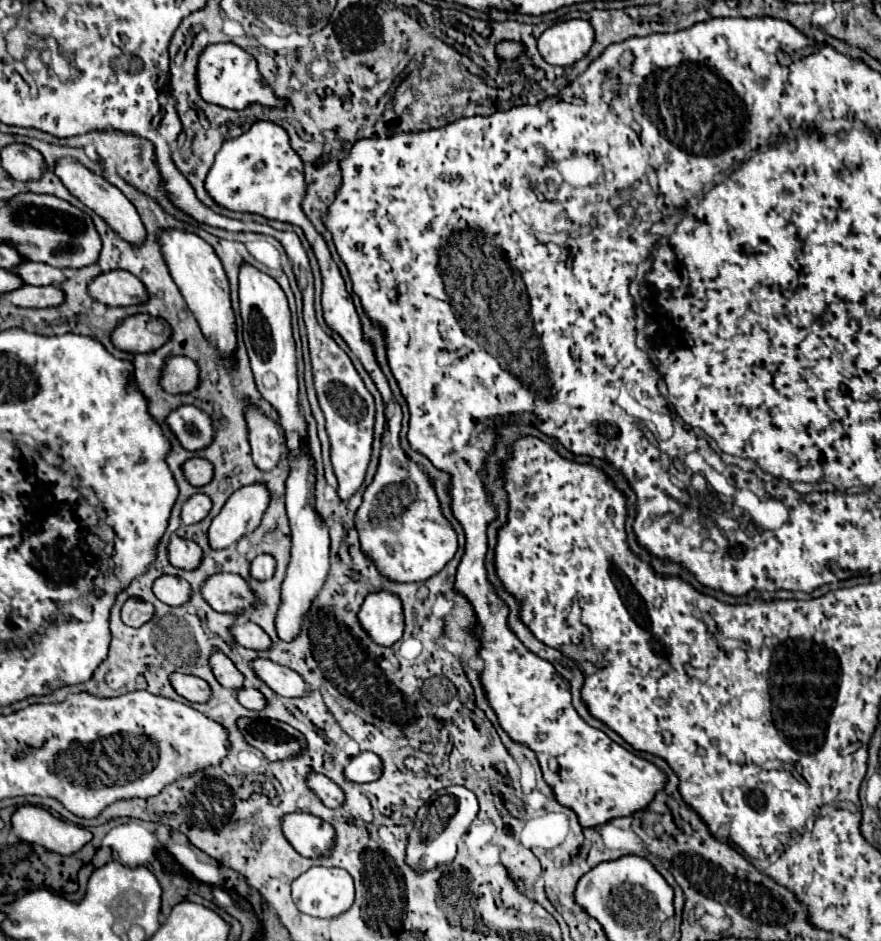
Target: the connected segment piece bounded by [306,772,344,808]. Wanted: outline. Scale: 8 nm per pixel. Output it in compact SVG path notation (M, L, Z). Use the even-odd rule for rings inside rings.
M316 772L308 774L308 776L306 776L306 786L308 786L308 788L322 800L322 804L328 806L328 808L336 808L338 804L344 802L342 790L340 790L330 778L326 778L324 774L316 774Z

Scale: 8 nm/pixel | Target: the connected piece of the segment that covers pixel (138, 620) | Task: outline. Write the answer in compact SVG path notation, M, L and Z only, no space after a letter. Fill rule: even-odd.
M128 598L120 610L120 616L122 616L124 624L138 628L154 616L154 606L150 602L138 600L138 598Z

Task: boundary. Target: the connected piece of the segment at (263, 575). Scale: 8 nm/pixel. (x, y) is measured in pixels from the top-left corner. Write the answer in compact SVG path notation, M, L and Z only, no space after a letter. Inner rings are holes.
M260 554L254 558L250 566L250 576L254 580L268 580L274 576L274 566L276 566L276 560L270 554Z

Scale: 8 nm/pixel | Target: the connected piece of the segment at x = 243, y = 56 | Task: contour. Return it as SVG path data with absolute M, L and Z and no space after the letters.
M220 42L220 44L210 44L200 52L200 60L196 66L196 82L198 82L198 92L202 100L210 104L218 104L224 108L234 108L242 110L248 104L260 102L268 106L282 106L288 104L282 98L276 98L276 94L270 90L266 82L262 82L262 76L258 72L254 56L250 56L246 50L232 42Z

